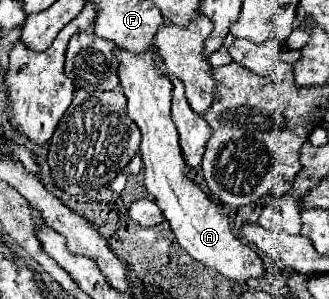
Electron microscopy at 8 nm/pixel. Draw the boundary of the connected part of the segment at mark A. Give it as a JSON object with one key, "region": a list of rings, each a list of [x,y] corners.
{"region":[[[117,48],[115,58],[119,60],[119,84],[127,96],[127,116],[141,130],[141,158],[145,166],[145,186],[147,192],[155,196],[165,220],[169,222],[177,242],[201,264],[217,270],[229,280],[243,282],[249,278],[259,278],[265,268],[259,256],[235,238],[235,230],[227,212],[209,200],[191,178],[187,178],[187,166],[183,164],[183,154],[179,150],[179,134],[171,120],[171,90],[173,82],[159,70],[159,54],[149,48],[141,54]]]}

